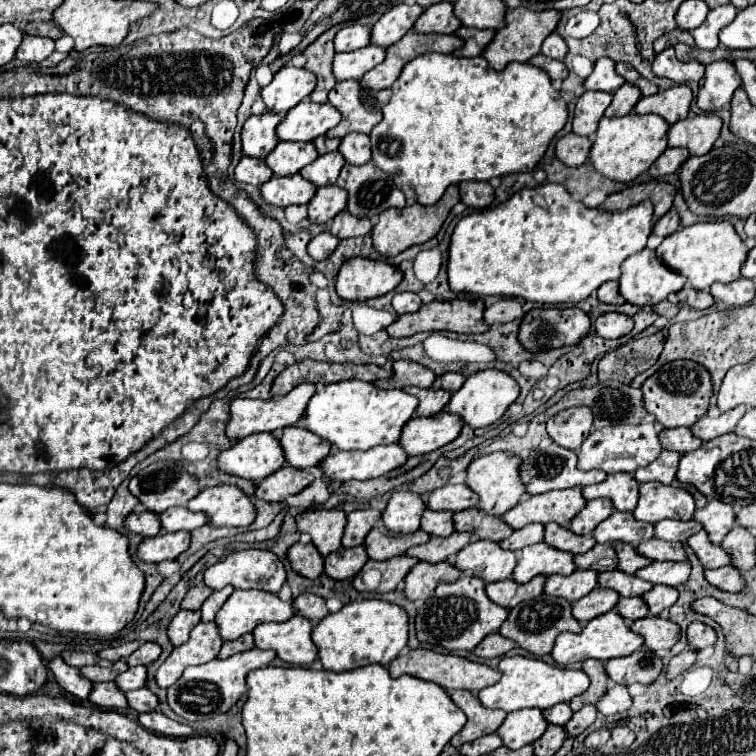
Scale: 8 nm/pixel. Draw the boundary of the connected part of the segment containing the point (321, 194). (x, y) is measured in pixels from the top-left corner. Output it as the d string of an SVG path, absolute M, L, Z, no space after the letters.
M336 185L320 187L308 203L308 219L314 223L330 223L346 207L346 197L346 191Z

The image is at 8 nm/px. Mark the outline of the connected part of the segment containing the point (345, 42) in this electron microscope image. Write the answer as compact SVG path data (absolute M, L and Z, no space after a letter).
M348 25L338 31L334 37L336 51L356 51L370 43L370 27L364 25Z

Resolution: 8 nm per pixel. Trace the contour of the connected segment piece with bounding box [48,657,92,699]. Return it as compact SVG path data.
M62 657L52 659L52 661L48 663L48 667L52 669L58 685L60 685L66 693L70 693L70 695L74 695L74 697L78 697L78 699L88 699L88 695L90 695L90 691L92 691L92 683L90 683L90 679L86 679L86 677L80 673L80 669L70 667L68 663L64 663Z

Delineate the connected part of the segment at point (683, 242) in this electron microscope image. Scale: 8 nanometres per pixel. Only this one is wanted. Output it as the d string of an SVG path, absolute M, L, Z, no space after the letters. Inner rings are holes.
M718 221L718 223L696 223L690 227L680 227L676 233L668 235L660 243L656 255L666 267L684 275L694 289L702 291L716 281L722 283L736 281L740 275L740 267L746 261L748 247L742 243L730 221Z

